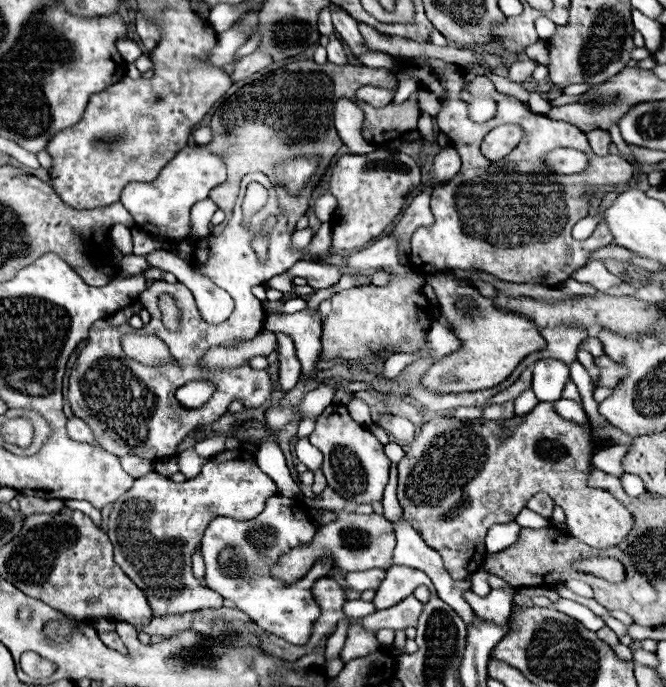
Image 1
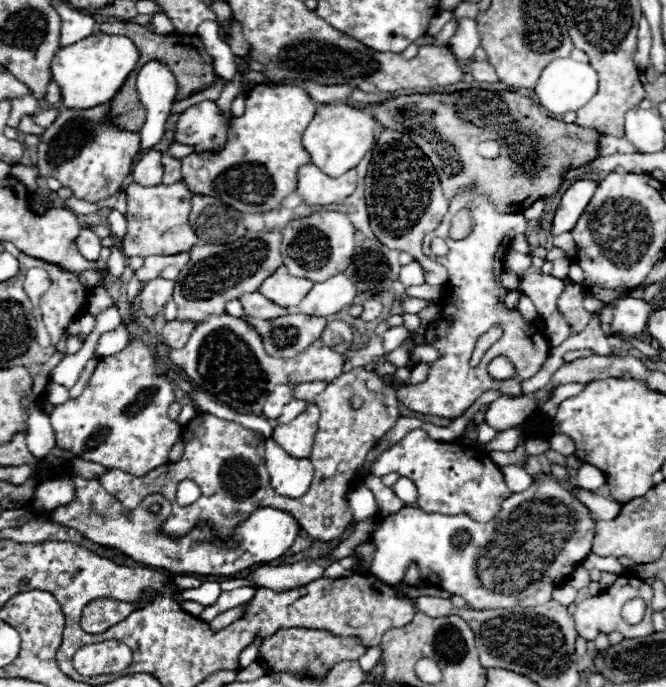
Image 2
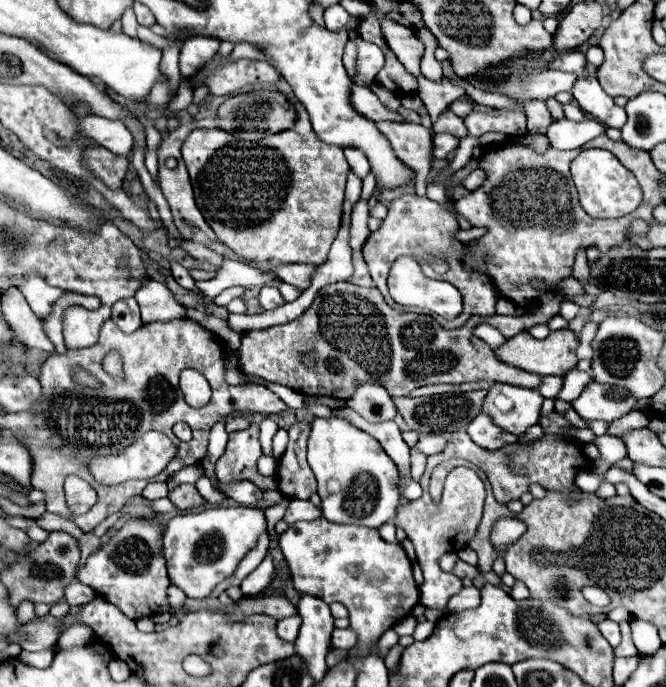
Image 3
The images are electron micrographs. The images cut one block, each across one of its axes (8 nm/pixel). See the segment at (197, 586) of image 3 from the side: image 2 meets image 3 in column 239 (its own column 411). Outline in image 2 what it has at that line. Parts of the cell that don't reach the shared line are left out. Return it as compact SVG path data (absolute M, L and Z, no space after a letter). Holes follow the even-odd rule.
M554 478L536 480L532 488L512 494L504 500L502 510L492 522L476 522L470 516L456 514L434 514L420 508L404 506L400 512L390 516L376 516L376 530L370 536L374 544L372 574L388 584L402 582L410 564L416 564L420 576L426 584L450 590L462 596L476 610L490 608L528 608L544 604L552 598L552 588L562 584L570 572L586 558L594 540L594 518L590 510L574 498L562 484Z

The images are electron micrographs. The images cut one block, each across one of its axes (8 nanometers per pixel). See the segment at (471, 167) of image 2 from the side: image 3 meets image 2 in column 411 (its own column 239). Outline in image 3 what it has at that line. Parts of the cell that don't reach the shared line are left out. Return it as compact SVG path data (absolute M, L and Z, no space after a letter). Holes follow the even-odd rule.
M254 90L248 94L234 96L218 108L218 128L226 130L238 138L244 138L244 140L260 140L264 136L278 134L282 130L292 128L294 122L296 122L296 112L282 92Z

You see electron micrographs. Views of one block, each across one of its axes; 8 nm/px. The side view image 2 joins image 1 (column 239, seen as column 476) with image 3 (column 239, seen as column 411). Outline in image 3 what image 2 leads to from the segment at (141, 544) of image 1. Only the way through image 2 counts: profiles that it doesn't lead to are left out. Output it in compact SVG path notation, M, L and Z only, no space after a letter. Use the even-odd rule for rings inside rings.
M250 424L246 430L234 432L228 440L226 452L216 462L216 476L222 482L252 480L260 490L276 490L278 482L274 476L260 476L256 462L262 456L258 424Z

